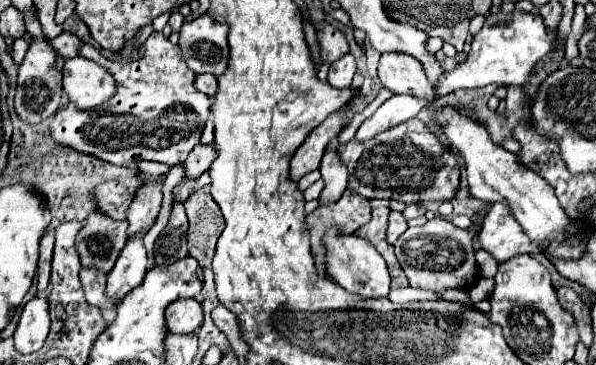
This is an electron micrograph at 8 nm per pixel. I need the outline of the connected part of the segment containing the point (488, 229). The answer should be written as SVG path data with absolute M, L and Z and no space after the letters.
M492 205L490 213L486 213L482 231L478 235L478 243L484 251L488 251L498 263L520 255L520 253L540 253L542 245L528 239L518 221L510 215L506 205Z

